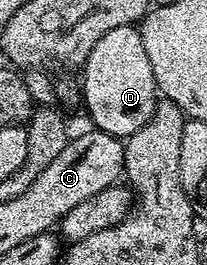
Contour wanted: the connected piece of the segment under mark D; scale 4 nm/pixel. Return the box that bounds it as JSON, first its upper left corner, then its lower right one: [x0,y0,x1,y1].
[82,26,158,140]

